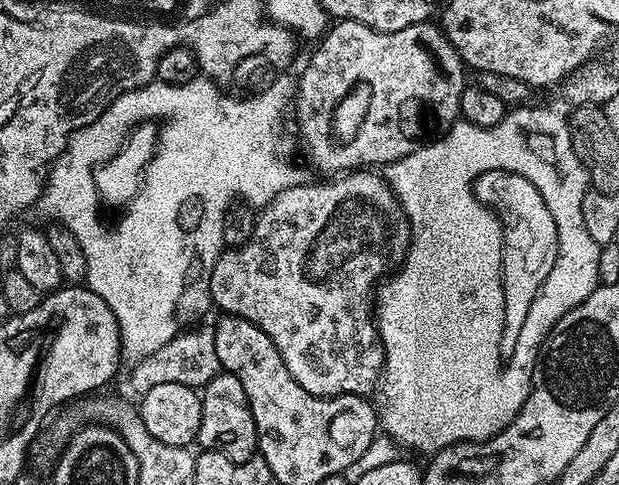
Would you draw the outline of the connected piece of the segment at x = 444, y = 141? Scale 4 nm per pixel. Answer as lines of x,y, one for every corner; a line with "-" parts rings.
522,105
512,108
503,117
503,121
499,121
499,125
494,127
476,127
470,123
458,121
444,135
426,142
415,153
388,164
383,171
385,182
388,183
394,195
397,196
397,202
400,203
401,210
405,212
411,234
409,236
409,250
406,251
404,259
401,260
395,273
390,274
375,291
377,334
381,341
381,348
385,350
385,366
381,368
379,380
379,395
381,391
382,397
385,398
385,404
380,404
379,407
379,427
394,443
402,448
410,447
413,451
422,451
425,457
432,456
444,447
454,447
456,443
482,443
484,439
495,437
500,431
507,429
507,425
511,425
511,421
519,413
519,409
523,409
523,401
527,401
529,390
533,384
533,370
535,369
537,353
533,349
528,351
525,345
519,345
515,349
515,353
508,355
506,363
509,364
501,371
501,362
503,362
501,330
505,324
505,290
501,284
501,256
503,254
501,221
495,212
489,210
484,203
481,203
473,196
473,180
488,171
514,171
523,177
527,177
531,181
531,185
535,185
535,189
539,189
541,195
551,197
555,229
557,230
557,256
547,281
543,281
541,292
535,297
535,301
531,301
529,322
527,324
527,331
530,336
533,334
537,335
538,340
545,339
549,335
550,329
571,309
575,309
580,303
587,301
587,297
591,297
591,293
599,285
601,247
595,241
591,241
591,236
588,235
587,229
583,225
583,197
589,187
589,178
575,153
575,149
571,145
568,118
564,114
560,115
557,111
548,111
545,107
533,106

